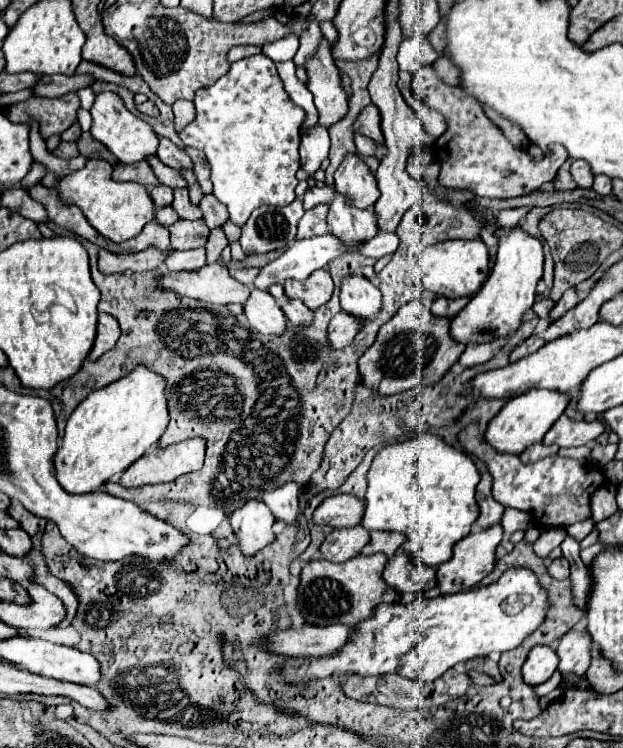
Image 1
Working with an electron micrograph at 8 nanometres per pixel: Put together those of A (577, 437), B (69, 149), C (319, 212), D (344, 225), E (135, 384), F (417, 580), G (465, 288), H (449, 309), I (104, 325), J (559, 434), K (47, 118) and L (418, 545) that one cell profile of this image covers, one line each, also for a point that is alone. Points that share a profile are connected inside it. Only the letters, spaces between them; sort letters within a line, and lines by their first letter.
A J
B
C
D
E
F
G
H
I
K
L

